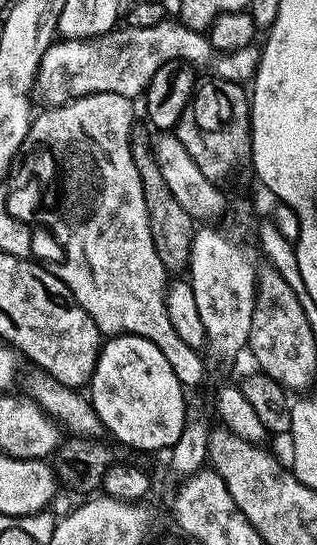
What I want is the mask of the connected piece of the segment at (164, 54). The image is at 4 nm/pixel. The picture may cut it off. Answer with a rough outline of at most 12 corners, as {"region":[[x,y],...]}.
{"region":[[181,21],[62,39],[37,94],[133,100],[160,65],[199,65],[209,38]]}

